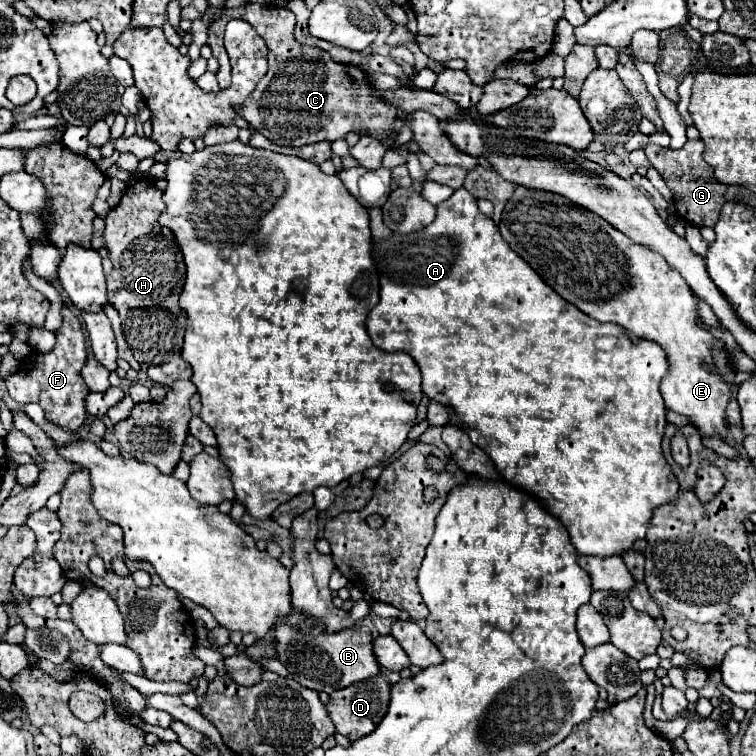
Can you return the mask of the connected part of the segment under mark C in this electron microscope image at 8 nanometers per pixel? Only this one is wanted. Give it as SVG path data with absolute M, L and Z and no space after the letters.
M247 2L239 8L225 8L223 16L211 24L207 44L221 64L217 72L221 88L229 86L231 76L229 58L223 46L223 30L231 18L241 18L255 26L257 34L263 36L269 48L269 70L265 78L259 80L247 102L239 108L239 116L273 144L303 146L323 140L333 142L337 138L345 138L349 132L365 132L377 140L383 140L383 136L393 130L397 108L387 104L387 100L377 94L377 90L367 82L365 72L353 64L335 62L325 50L299 44L293 36L295 14L275 4Z

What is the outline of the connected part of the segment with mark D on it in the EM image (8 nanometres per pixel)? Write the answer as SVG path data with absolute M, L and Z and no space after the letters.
M381 674L373 680L365 680L365 682L359 682L359 684L353 684L349 688L335 692L331 696L331 702L327 704L327 710L337 732L347 736L351 742L355 742L375 730L375 726L385 716L387 706L389 706L389 680Z

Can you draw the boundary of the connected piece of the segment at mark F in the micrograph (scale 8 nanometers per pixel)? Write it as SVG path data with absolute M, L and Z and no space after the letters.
M63 308L63 326L55 334L57 334L55 348L47 354L33 354L31 366L29 362L21 362L17 372L5 378L5 384L9 396L15 402L19 402L21 406L29 402L37 402L45 410L47 420L51 420L57 426L63 426L65 430L75 432L87 418L85 398L89 394L89 388L87 384L83 384L83 376L81 376L83 364L87 362L87 344L81 332L81 324L71 314L69 308Z

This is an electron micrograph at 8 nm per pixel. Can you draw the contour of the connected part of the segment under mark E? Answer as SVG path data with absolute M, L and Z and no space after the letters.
M517 186L515 194L507 202L501 216L499 230L501 230L501 236L507 240L507 244L519 256L525 262L529 262L529 266L559 296L575 304L581 312L585 312L587 316L599 322L621 324L625 330L633 332L635 336L653 340L659 346L663 346L663 350L667 352L671 370L661 382L661 394L669 410L677 414L685 414L703 436L717 434L723 438L729 432L727 404L729 404L731 392L735 386L739 386L749 378L749 373L736 372L733 382L725 382L723 376L715 372L715 362L711 360L711 344L721 344L721 340L717 340L707 328L703 328L695 294L685 284L681 274L667 266L661 254L635 244L623 232L615 230L611 224L607 224L593 212L581 206L575 206L563 196L543 192L543 190L523 188L523 186Z

